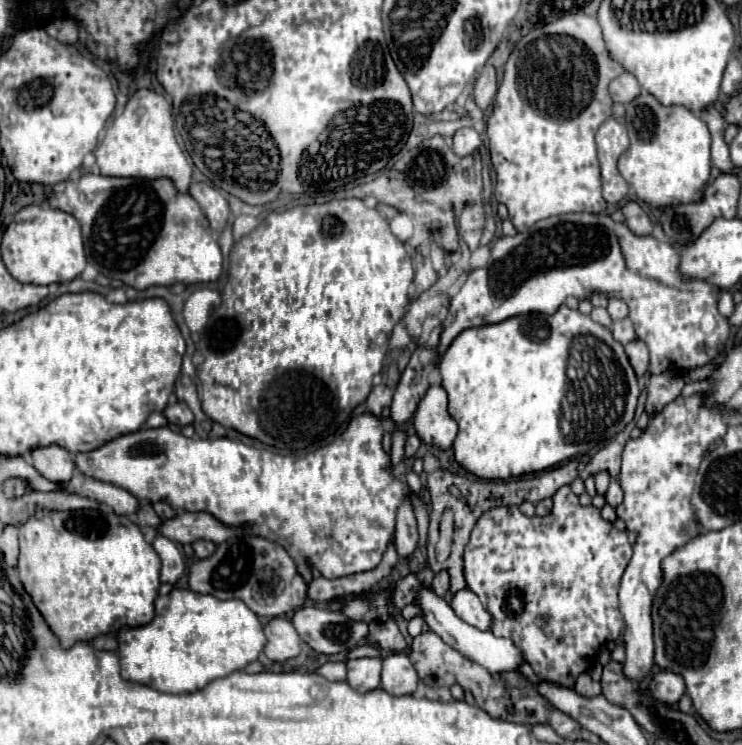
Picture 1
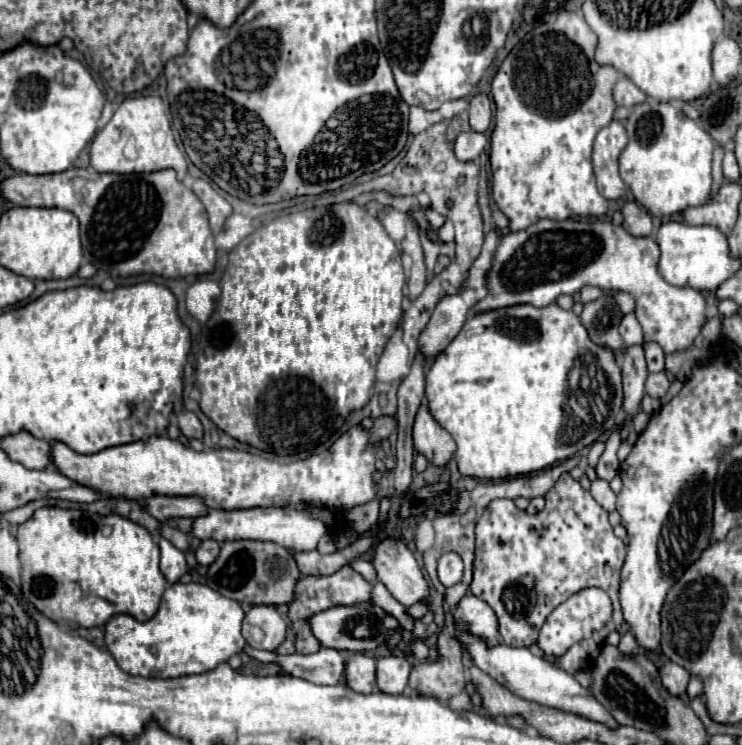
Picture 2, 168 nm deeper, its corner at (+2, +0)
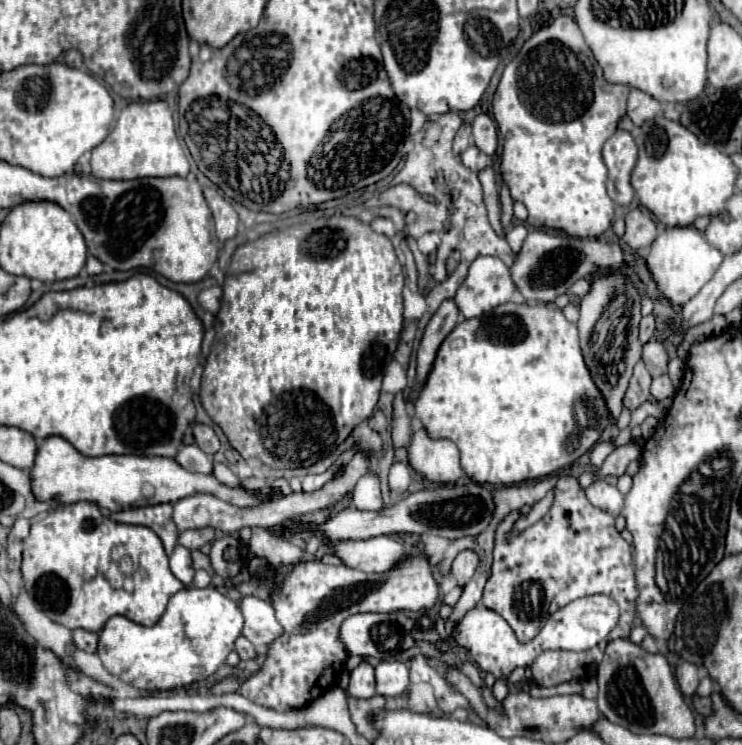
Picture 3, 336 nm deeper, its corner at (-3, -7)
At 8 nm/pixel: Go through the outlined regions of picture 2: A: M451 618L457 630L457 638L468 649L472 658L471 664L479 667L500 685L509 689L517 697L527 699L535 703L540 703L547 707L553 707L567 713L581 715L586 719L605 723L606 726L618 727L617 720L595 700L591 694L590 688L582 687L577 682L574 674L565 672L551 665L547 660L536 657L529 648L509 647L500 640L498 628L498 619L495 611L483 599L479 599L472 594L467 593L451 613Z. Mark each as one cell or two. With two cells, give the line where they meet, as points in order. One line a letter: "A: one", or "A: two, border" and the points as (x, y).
A: two, border (457, 632), (462, 630), (469, 632), (480, 638), (488, 646), (502, 642)

